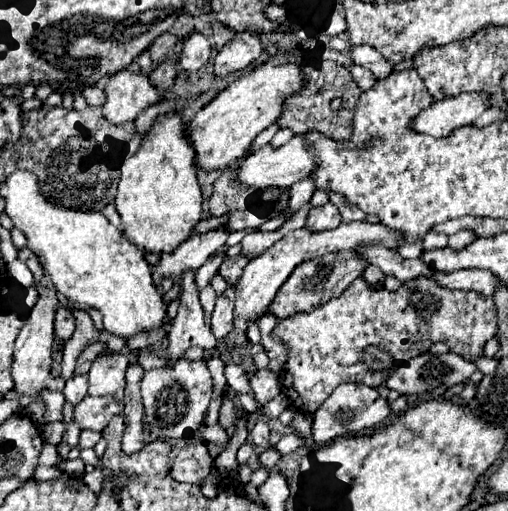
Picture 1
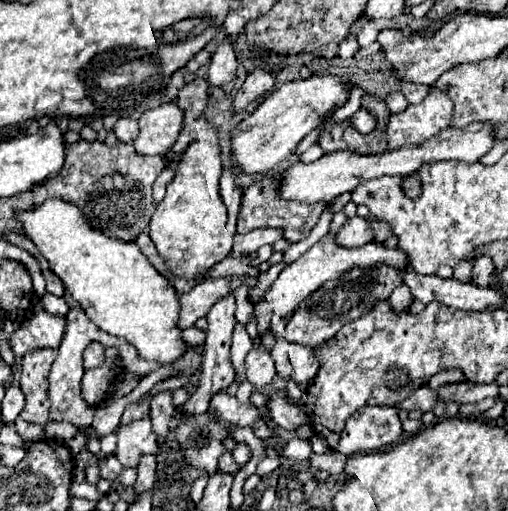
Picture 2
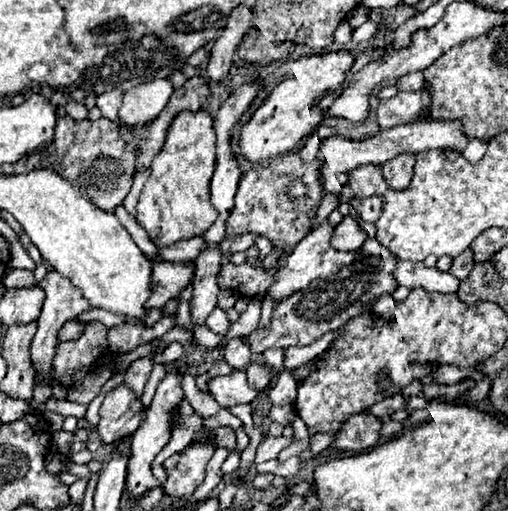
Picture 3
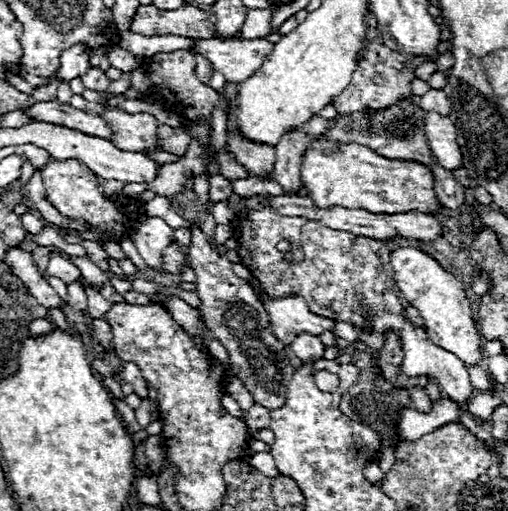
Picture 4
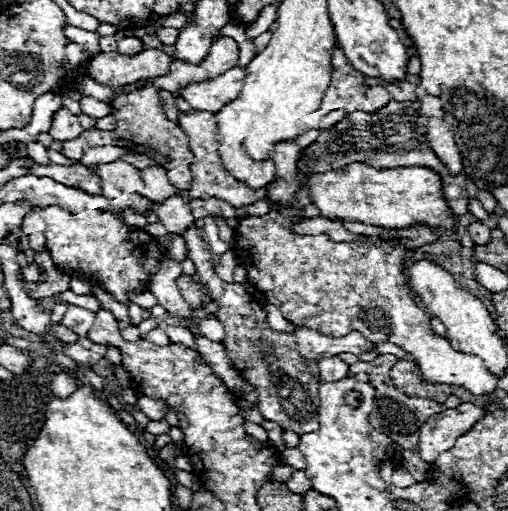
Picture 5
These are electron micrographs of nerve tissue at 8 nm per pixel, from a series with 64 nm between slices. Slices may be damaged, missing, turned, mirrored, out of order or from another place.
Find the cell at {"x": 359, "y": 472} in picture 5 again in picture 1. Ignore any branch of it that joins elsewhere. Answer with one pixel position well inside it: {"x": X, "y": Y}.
{"x": 412, "y": 182}

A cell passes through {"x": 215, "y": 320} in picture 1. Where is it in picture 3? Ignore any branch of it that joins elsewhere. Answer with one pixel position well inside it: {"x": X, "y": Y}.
{"x": 237, "y": 354}

